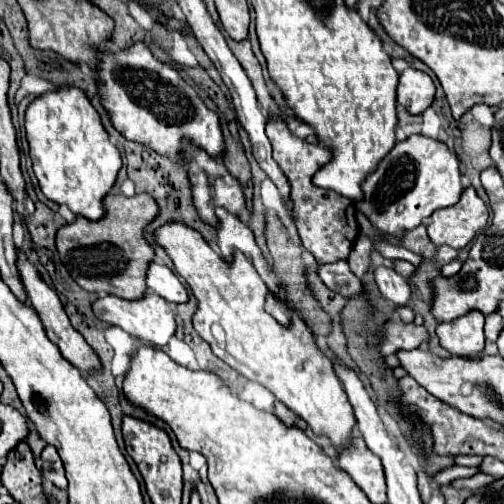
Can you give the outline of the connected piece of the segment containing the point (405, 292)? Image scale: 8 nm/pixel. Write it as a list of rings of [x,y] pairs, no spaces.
[[[387,266],[375,268],[375,282],[377,282],[377,288],[385,300],[393,302],[395,306],[409,304],[409,296],[411,296],[409,284],[393,268],[387,268]]]

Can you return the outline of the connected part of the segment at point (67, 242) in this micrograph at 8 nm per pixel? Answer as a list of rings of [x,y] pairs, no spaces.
[[[107,194],[103,198],[103,218],[89,222],[77,216],[73,222],[57,230],[57,252],[73,280],[89,292],[113,294],[121,298],[141,298],[145,294],[145,270],[153,260],[153,250],[143,238],[143,228],[157,214],[157,204],[149,194],[121,196]]]

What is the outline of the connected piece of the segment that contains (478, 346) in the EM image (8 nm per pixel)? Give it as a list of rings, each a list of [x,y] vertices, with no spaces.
[[[471,310],[453,322],[441,322],[435,334],[439,344],[453,356],[479,356],[485,344],[483,314],[479,310]]]

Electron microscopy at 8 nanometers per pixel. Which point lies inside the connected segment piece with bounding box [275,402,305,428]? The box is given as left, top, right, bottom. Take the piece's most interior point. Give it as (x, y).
(282, 412)

